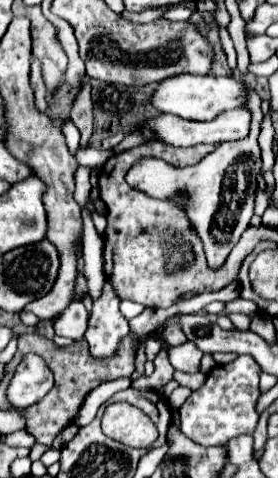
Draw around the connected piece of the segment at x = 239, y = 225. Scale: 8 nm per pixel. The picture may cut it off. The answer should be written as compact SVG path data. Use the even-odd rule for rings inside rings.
M252 91L252 99L248 107L254 115L254 125L252 125L252 133L246 139L216 145L216 149L208 153L200 163L186 169L176 169L156 157L144 157L126 175L130 187L144 191L156 199L168 199L180 193L182 189L190 195L186 203L186 211L192 221L192 227L196 229L196 233L204 243L208 267L214 270L225 263L232 247L238 243L240 235L250 225L250 219L254 215L254 197L258 189L256 179L262 169L260 145L258 145L262 111L260 111L260 97L256 95L256 91Z

